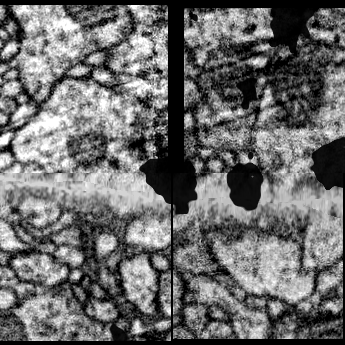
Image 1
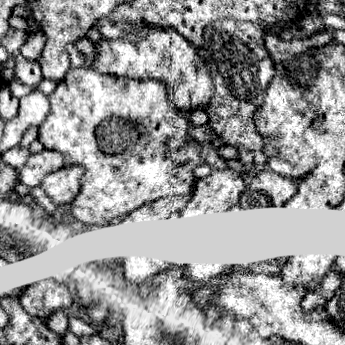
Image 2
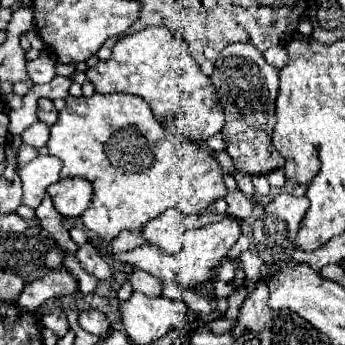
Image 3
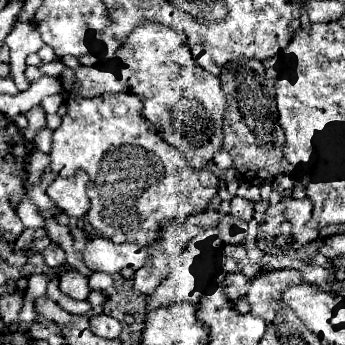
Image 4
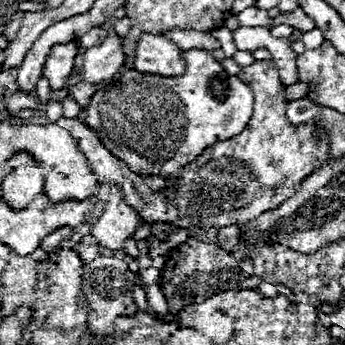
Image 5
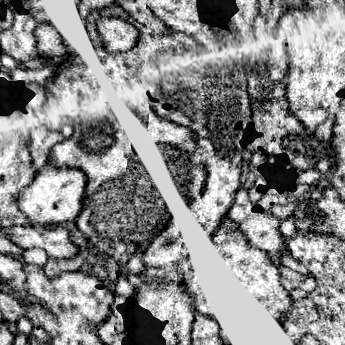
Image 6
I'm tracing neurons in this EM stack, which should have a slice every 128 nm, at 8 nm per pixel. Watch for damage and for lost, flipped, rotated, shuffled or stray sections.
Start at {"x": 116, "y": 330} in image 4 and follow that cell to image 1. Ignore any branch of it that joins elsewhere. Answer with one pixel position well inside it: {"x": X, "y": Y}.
{"x": 104, "y": 312}

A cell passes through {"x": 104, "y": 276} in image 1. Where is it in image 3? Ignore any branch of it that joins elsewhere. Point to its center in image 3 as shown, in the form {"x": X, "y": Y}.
{"x": 50, "y": 220}

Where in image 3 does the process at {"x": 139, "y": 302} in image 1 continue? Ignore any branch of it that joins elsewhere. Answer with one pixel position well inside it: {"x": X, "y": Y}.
{"x": 146, "y": 320}

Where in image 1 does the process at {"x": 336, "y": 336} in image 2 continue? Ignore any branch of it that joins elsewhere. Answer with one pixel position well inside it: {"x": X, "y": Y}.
{"x": 263, "y": 265}

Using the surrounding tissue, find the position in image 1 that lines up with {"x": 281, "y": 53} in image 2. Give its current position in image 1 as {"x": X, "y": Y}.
{"x": 278, "y": 68}

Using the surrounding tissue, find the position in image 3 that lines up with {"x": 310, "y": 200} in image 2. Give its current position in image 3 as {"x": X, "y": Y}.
{"x": 319, "y": 220}

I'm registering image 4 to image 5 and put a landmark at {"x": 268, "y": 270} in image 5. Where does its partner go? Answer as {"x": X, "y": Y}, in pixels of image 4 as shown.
{"x": 264, "y": 53}

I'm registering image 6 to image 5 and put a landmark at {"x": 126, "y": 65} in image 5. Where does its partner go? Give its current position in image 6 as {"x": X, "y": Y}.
{"x": 75, "y": 232}

